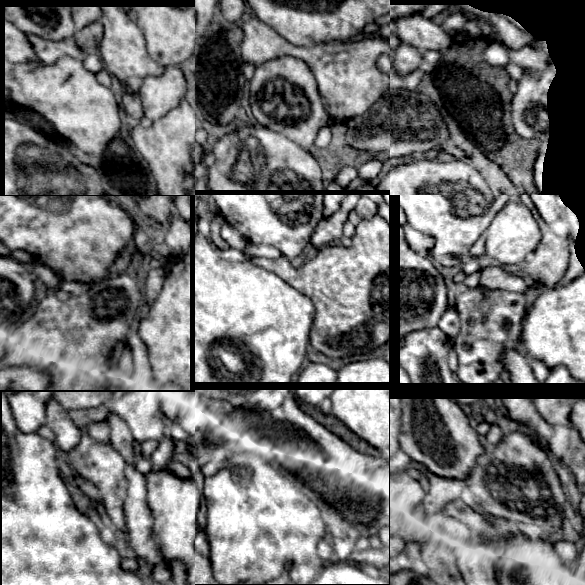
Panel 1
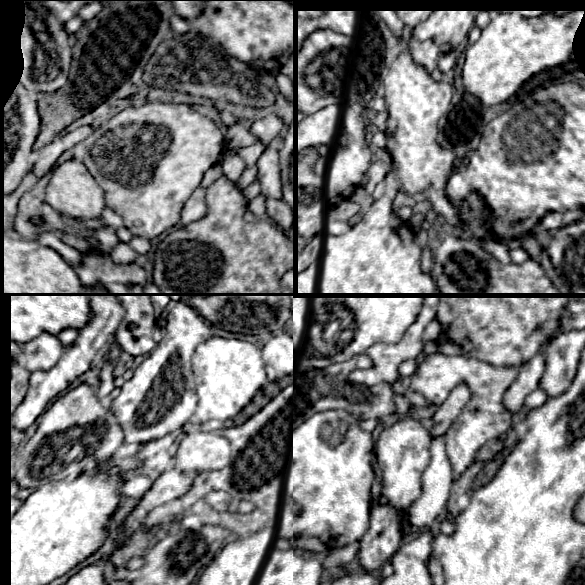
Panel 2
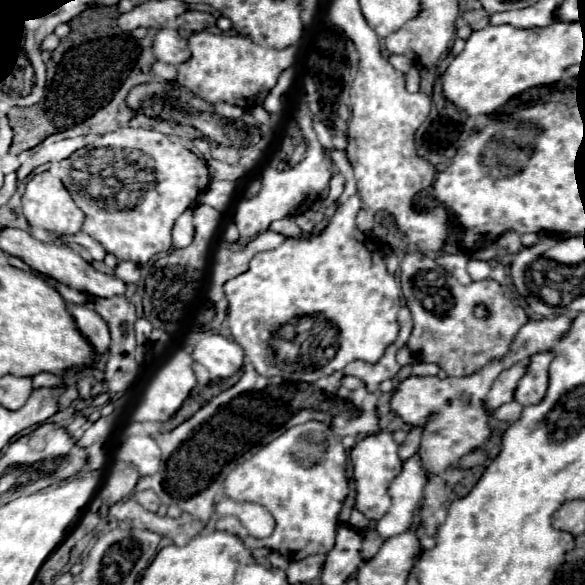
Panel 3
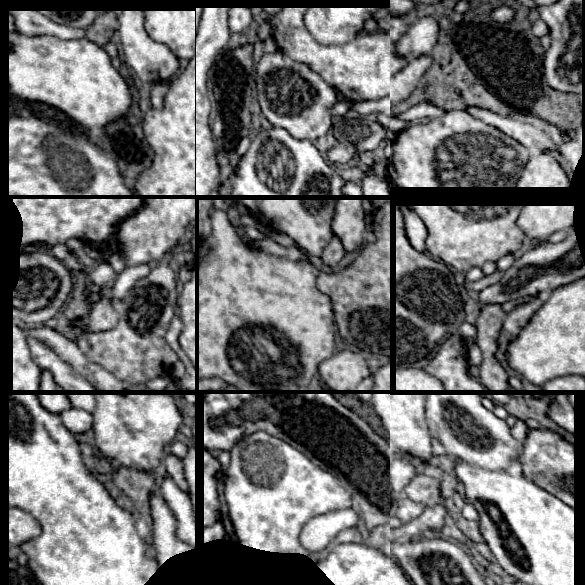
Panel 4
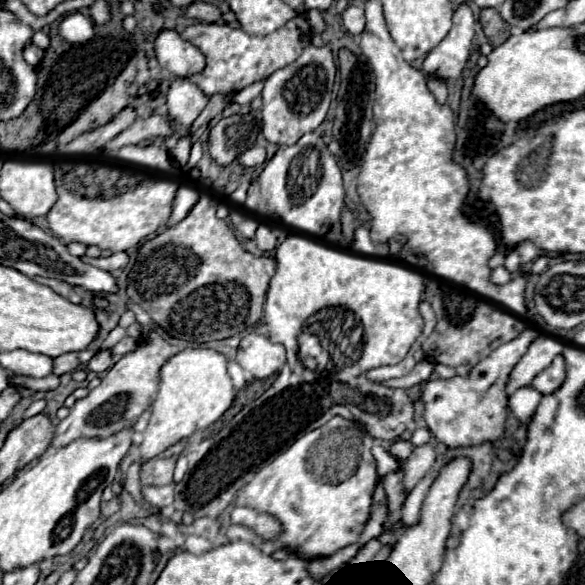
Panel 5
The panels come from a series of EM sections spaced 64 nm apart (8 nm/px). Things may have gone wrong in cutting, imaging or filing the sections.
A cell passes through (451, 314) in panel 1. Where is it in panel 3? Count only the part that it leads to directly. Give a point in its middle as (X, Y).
(141, 330)

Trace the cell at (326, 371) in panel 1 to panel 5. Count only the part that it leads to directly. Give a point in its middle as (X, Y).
(256, 354)

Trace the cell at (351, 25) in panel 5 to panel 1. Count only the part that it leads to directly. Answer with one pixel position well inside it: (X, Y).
(232, 6)

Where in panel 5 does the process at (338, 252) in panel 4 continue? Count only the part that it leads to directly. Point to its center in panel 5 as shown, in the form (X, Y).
(267, 242)

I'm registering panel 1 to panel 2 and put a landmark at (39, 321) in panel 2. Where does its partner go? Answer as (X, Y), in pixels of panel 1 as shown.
(566, 366)

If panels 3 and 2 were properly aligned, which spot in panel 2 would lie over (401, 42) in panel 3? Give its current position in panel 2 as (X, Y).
(432, 32)

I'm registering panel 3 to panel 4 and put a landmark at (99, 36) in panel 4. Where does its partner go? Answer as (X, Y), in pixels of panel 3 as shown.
(482, 20)

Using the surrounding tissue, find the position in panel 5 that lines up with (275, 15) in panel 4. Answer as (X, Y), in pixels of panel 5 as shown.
(312, 10)

